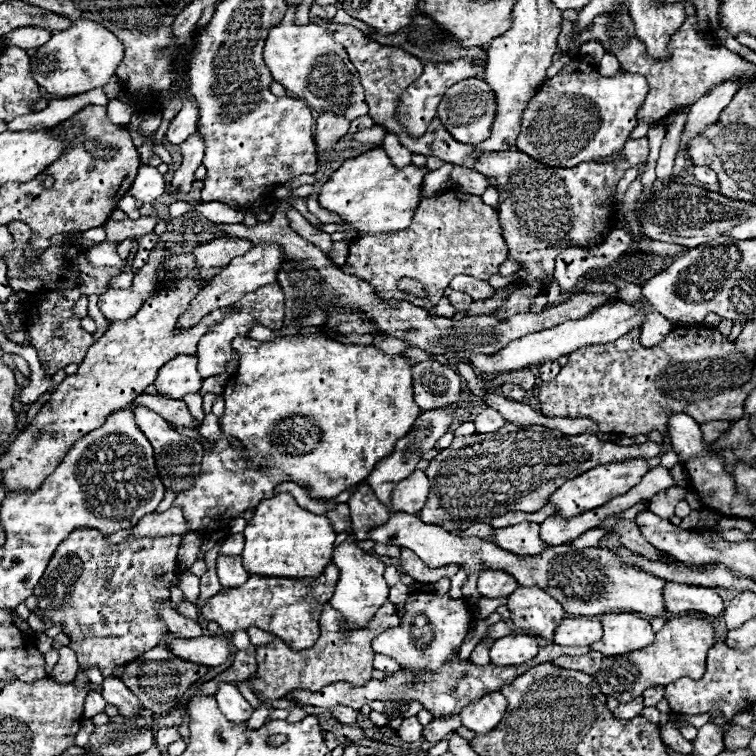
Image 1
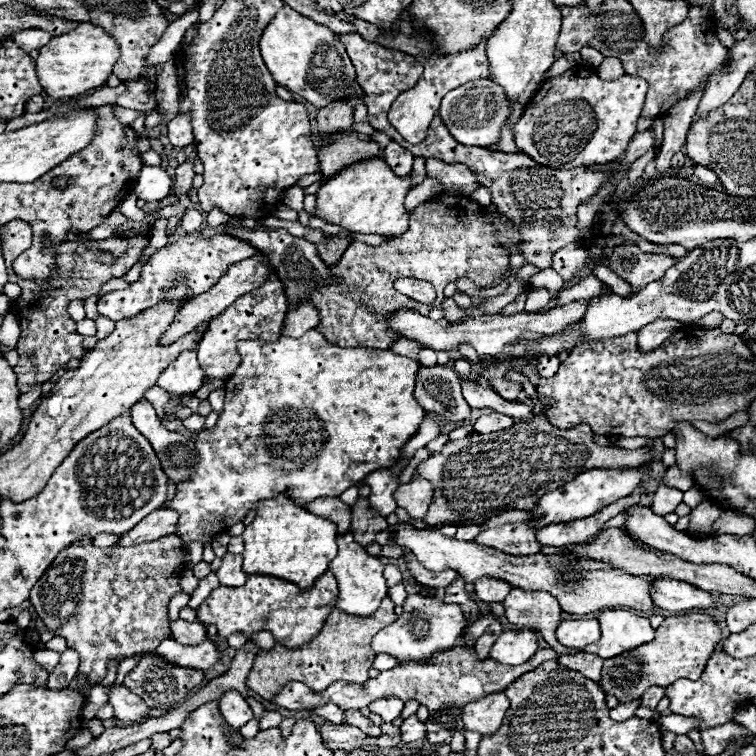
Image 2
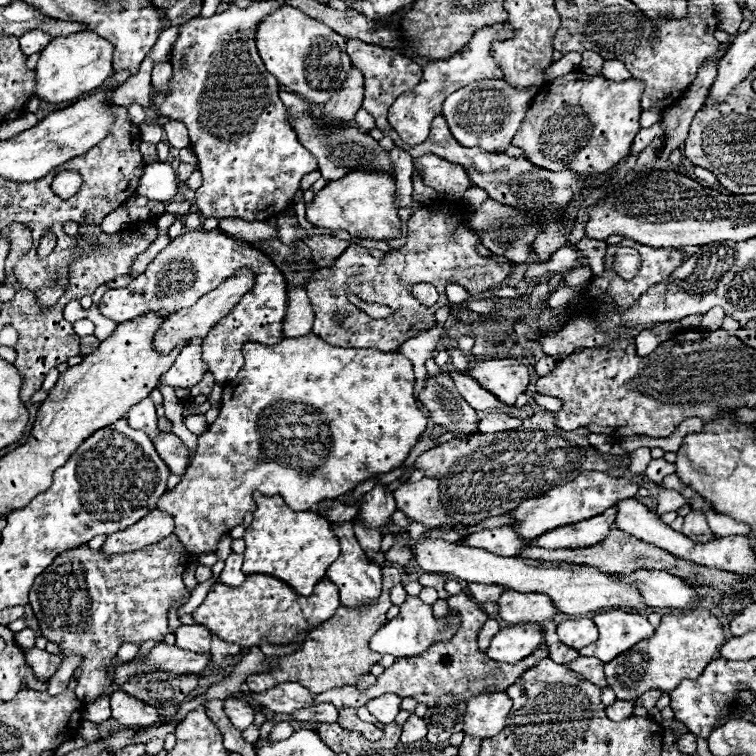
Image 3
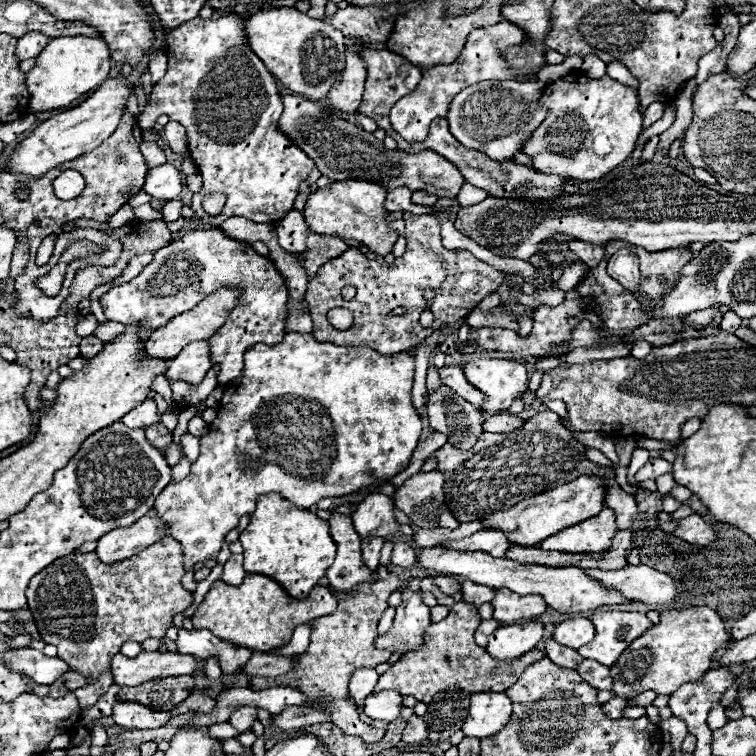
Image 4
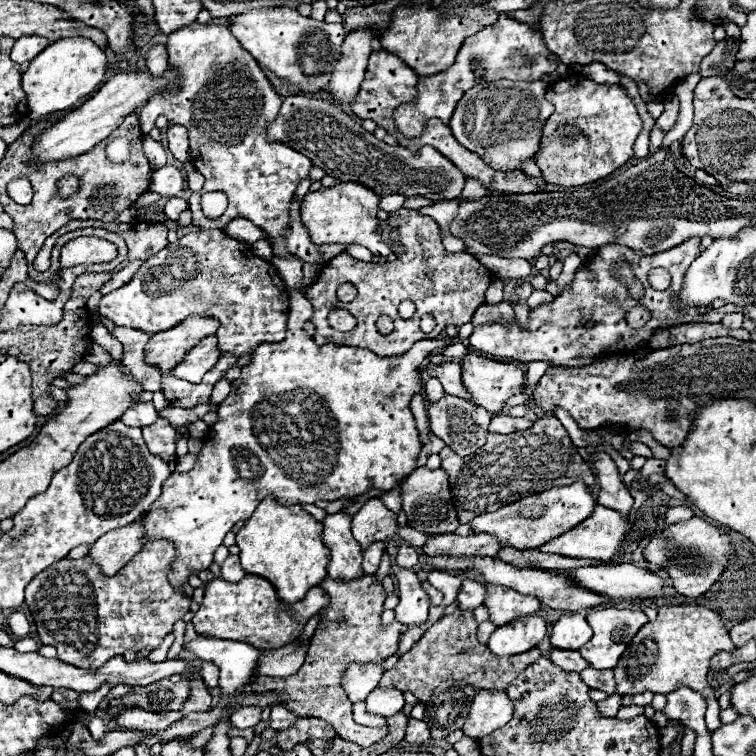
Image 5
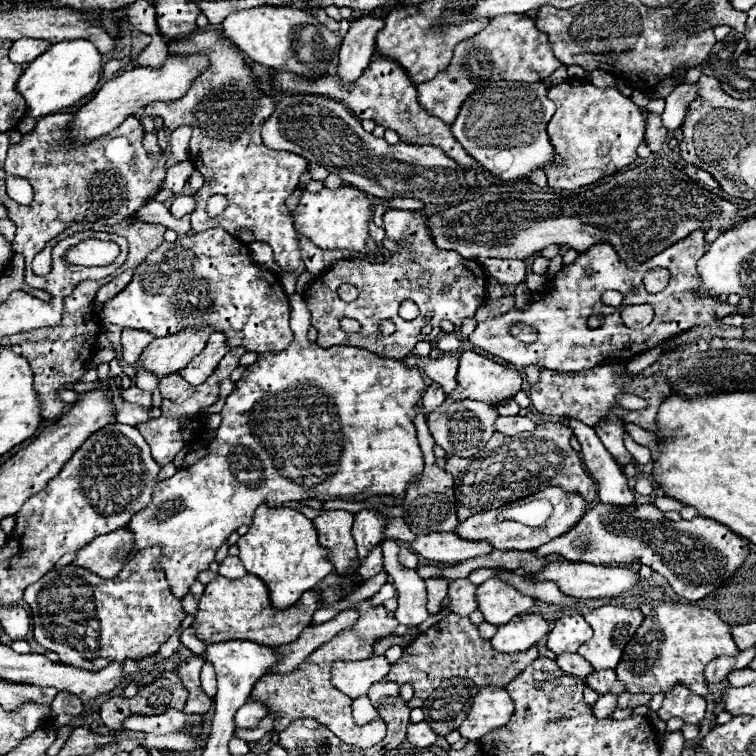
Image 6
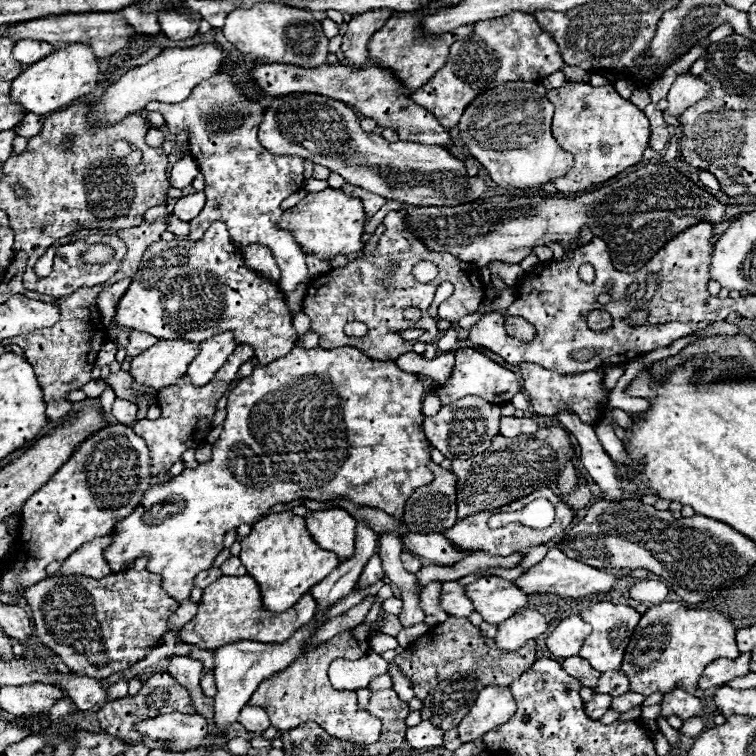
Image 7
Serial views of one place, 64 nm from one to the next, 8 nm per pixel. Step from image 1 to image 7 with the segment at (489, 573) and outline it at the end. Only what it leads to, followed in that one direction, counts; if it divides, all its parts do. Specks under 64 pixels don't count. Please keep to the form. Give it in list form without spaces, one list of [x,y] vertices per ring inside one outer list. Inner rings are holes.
[[[444,582],[440,604],[448,614],[458,618],[468,618],[474,612],[474,606],[466,594],[466,586],[458,582]]]

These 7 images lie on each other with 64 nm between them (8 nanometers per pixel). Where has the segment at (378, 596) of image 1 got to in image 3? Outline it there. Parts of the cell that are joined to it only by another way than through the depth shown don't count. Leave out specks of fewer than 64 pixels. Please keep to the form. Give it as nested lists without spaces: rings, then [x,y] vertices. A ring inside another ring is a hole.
[[[344,522],[344,524],[332,524],[334,526],[334,534],[340,540],[340,556],[336,558],[334,564],[328,566],[326,576],[338,586],[340,590],[340,604],[346,608],[364,608],[370,606],[370,602],[378,600],[378,594],[382,590],[382,572],[380,566],[376,562],[370,562],[366,558],[366,554],[362,554],[362,548],[356,542],[354,536],[354,528],[352,522]]]

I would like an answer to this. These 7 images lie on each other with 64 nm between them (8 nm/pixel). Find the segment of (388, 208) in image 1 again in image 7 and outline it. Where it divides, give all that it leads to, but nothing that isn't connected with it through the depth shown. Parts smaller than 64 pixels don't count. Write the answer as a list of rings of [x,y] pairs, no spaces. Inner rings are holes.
[[[326,188],[322,192],[306,194],[306,198],[294,208],[286,210],[280,218],[280,226],[294,234],[294,240],[302,246],[304,252],[314,252],[320,258],[330,258],[336,254],[354,254],[364,252],[362,234],[364,234],[364,204],[360,198],[346,196],[342,188]]]

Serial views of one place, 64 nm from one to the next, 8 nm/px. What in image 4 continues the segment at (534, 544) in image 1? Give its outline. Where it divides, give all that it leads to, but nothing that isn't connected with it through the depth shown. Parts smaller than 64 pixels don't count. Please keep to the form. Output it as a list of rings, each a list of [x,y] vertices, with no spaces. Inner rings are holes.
[[[480,530],[468,538],[454,540],[454,542],[442,542],[442,546],[452,548],[452,550],[482,550],[488,552],[496,558],[504,558],[506,552],[510,550],[512,542],[502,534],[502,530]]]

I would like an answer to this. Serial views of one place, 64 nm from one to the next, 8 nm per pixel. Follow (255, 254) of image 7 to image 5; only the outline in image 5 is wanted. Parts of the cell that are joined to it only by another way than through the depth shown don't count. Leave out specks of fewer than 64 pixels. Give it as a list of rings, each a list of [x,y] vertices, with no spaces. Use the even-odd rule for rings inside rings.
[[[258,240],[257,242],[254,242],[254,244],[252,244],[251,246],[256,256],[260,256],[260,258],[268,262],[271,260],[273,252],[272,247],[267,240]]]

